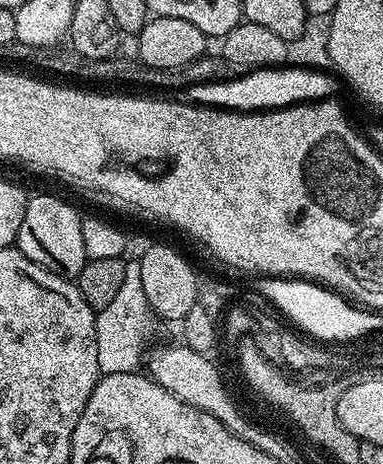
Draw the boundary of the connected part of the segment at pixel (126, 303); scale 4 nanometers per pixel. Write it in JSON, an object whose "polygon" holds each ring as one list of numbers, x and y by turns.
{"polygon":[[133,256,125,260,120,290,111,303,96,313,94,333,97,337,98,368,102,375,136,371,144,359,145,346,152,338,157,322,141,287,141,264,138,257]]}

